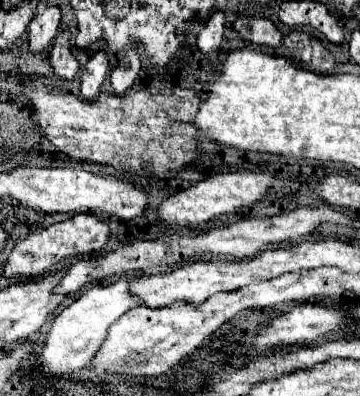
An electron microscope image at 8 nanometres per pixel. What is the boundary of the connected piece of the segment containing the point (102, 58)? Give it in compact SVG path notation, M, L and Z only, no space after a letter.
M98 49L90 61L86 63L84 71L82 71L82 87L80 87L80 95L84 99L94 99L98 93L100 93L100 87L106 79L106 73L108 73L108 67L110 67L110 59L108 59L108 53L106 49Z

